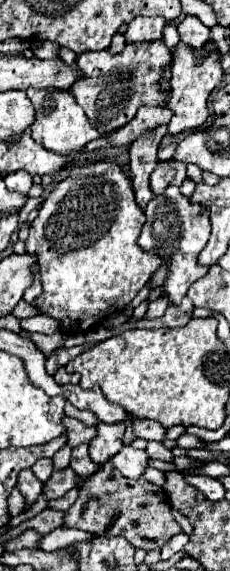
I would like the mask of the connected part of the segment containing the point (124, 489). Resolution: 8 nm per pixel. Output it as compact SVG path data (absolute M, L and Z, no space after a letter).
M105 462L91 478L81 484L81 494L67 510L63 526L79 528L91 532L93 536L123 536L135 548L143 548L147 552L157 550L175 534L179 534L181 526L171 514L165 492L151 492L151 488L159 486L145 480L129 480L121 476L109 462Z

